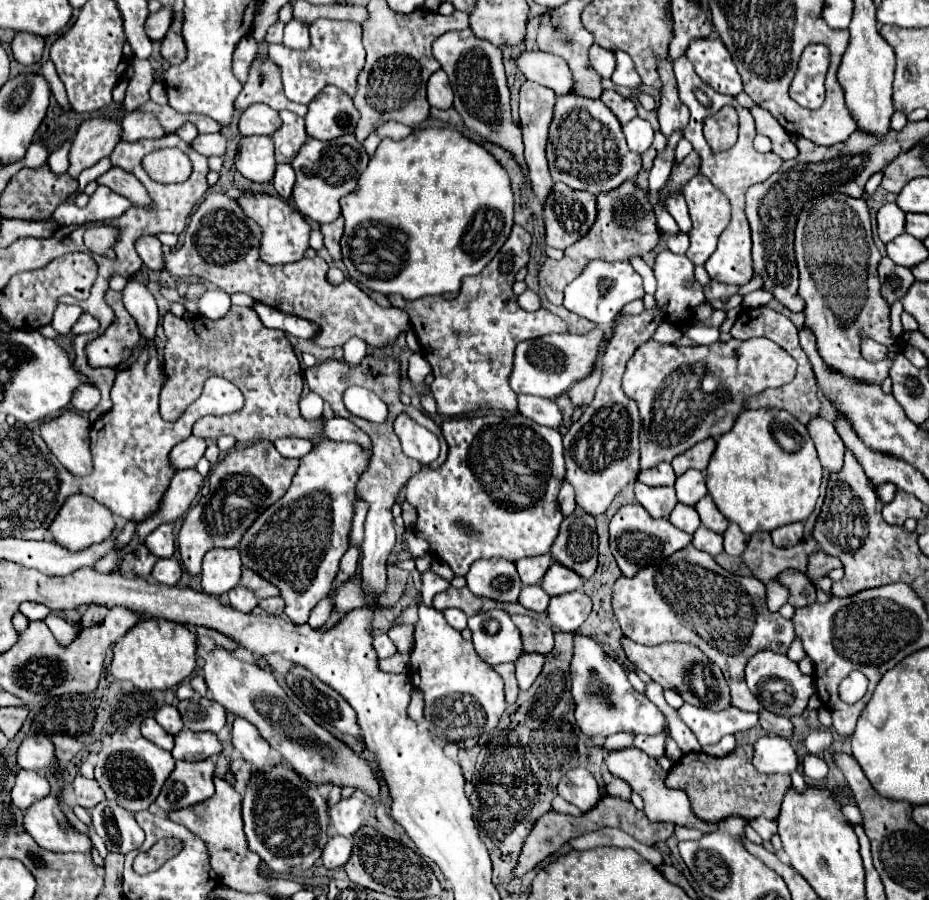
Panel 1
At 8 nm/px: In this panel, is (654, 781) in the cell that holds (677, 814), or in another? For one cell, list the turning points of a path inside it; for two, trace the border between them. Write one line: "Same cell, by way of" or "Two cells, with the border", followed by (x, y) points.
Same cell, by way of (662, 797)

